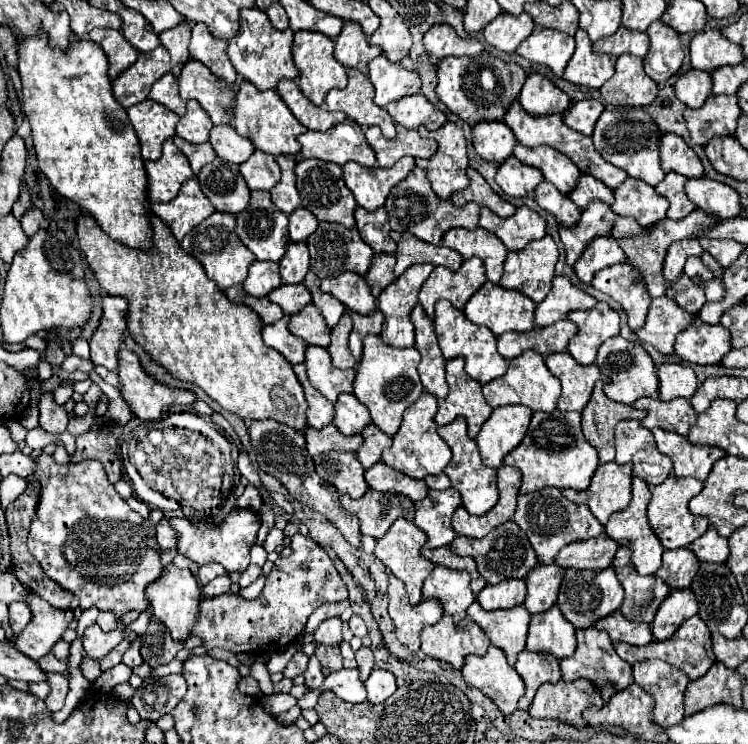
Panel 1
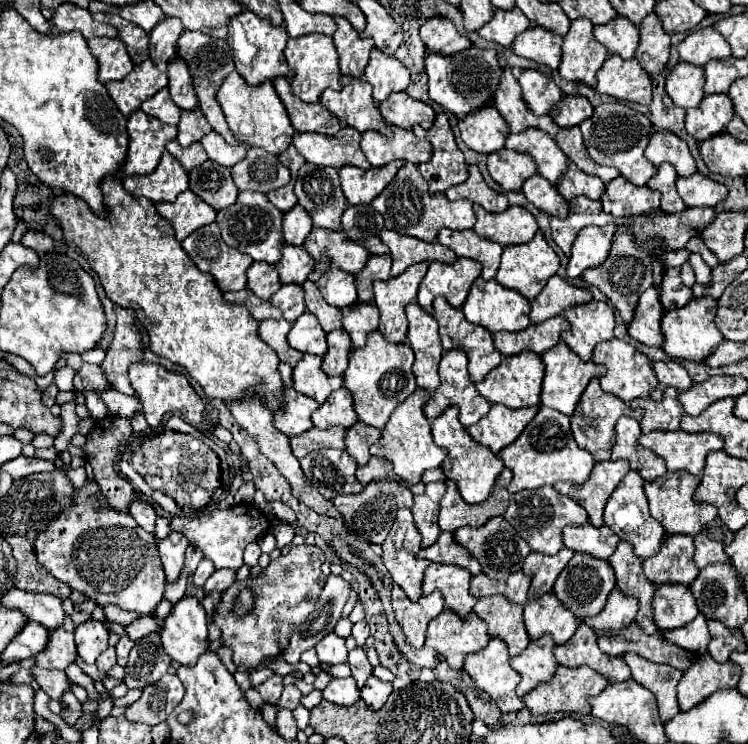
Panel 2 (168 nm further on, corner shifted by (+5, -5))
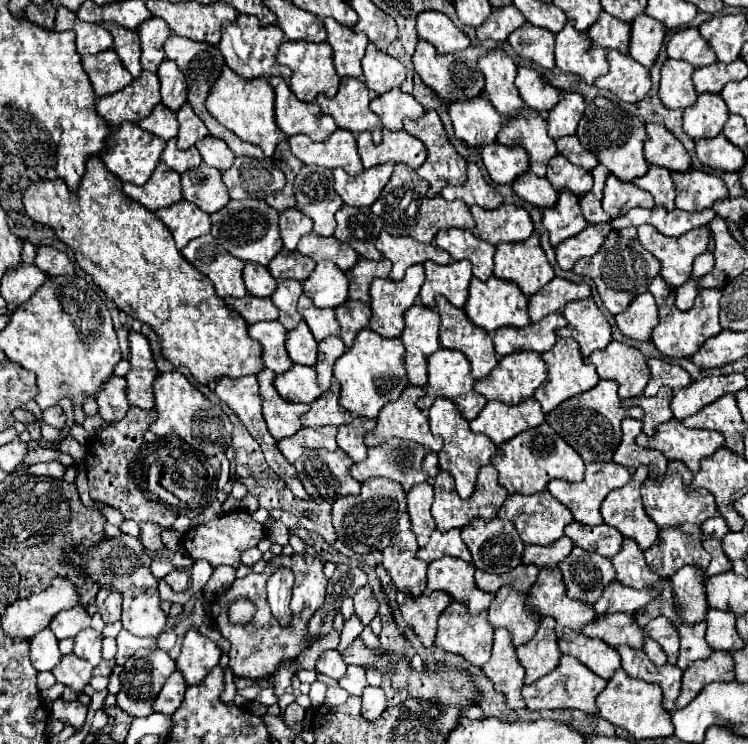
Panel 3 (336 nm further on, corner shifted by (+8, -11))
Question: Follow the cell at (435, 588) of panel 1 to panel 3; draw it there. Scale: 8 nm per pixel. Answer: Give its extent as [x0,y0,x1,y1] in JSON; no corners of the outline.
[425,557,493,615]

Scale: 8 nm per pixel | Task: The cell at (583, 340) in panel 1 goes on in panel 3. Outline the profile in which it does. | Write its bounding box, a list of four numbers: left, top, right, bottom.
[557,297,611,359]

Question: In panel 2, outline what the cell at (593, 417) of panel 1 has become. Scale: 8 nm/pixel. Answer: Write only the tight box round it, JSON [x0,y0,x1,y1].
[570,379,644,461]

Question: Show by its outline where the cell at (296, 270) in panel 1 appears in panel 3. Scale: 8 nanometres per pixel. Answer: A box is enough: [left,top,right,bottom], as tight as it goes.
[267,249,315,281]

